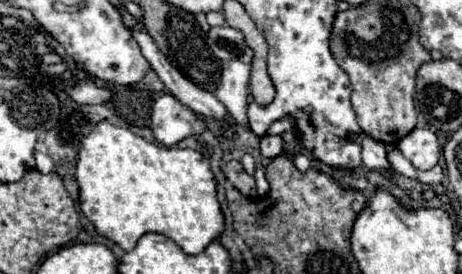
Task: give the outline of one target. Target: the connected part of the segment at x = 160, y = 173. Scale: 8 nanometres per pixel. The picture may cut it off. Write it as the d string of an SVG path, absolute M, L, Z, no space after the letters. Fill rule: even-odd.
M99 123L81 143L77 161L77 183L81 189L81 209L97 231L115 241L123 251L133 251L145 233L161 233L173 239L185 253L199 255L225 231L225 217L217 199L217 181L209 159L193 149L159 147L129 129Z

